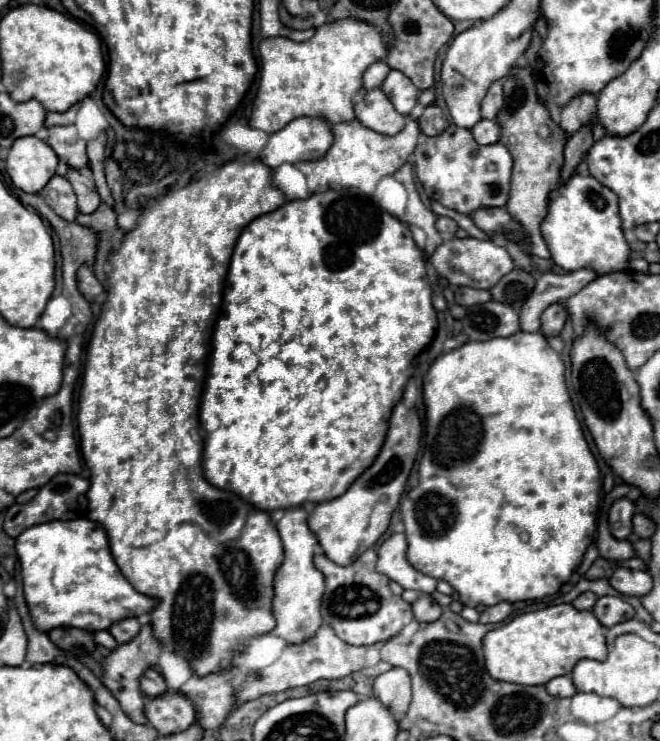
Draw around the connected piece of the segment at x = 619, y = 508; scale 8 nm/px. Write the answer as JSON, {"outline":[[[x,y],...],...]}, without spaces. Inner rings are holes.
{"outline":[[[620,497],[610,505],[608,523],[610,533],[616,539],[628,539],[632,535],[632,515],[634,515],[634,501]]]}

